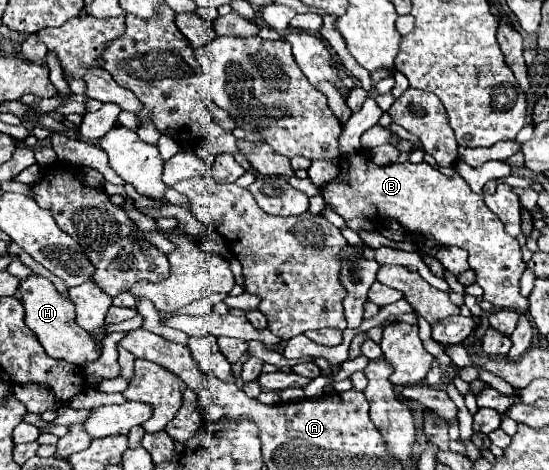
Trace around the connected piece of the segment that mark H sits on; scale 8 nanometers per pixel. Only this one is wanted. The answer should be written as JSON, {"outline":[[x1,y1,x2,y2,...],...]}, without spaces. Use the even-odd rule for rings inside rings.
{"outline":[[30,274,30,278,22,280,18,286,18,298,24,304,24,322,36,334,40,344,44,346,46,354,52,358,62,358,70,364,84,366,90,360,96,360,100,354,94,346,94,340,74,322,74,302,60,294,56,286,42,276]]}

